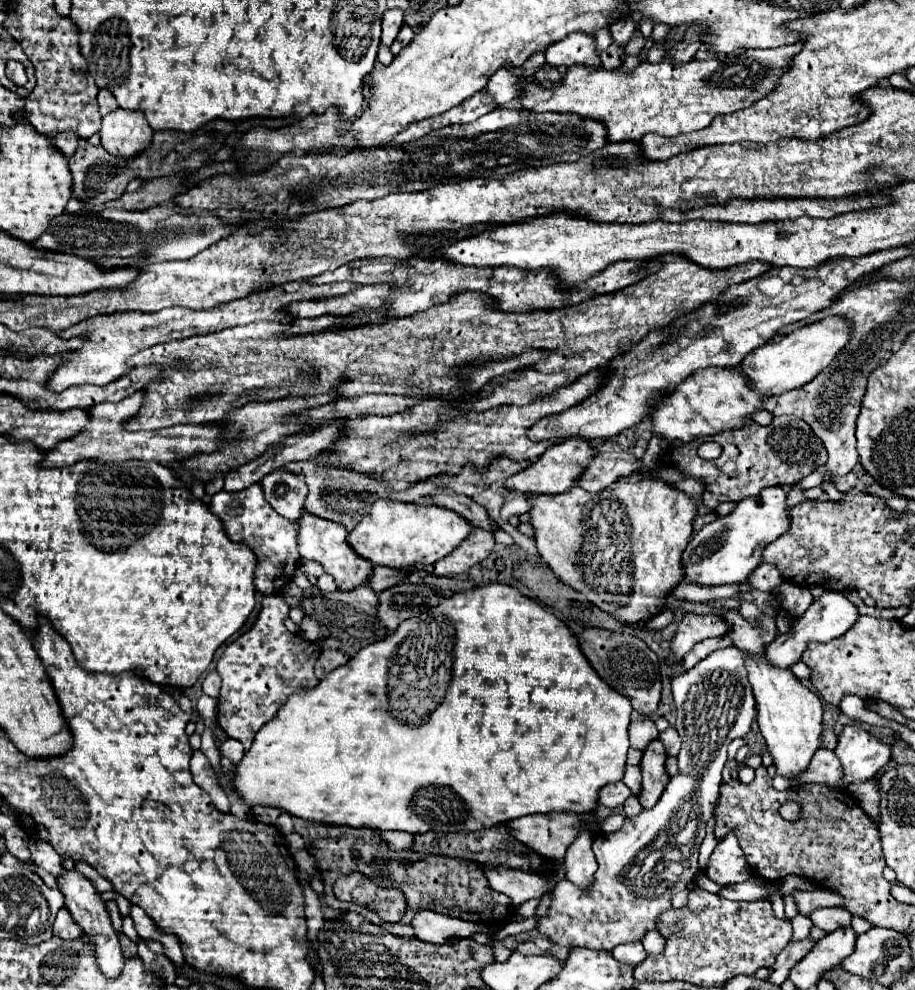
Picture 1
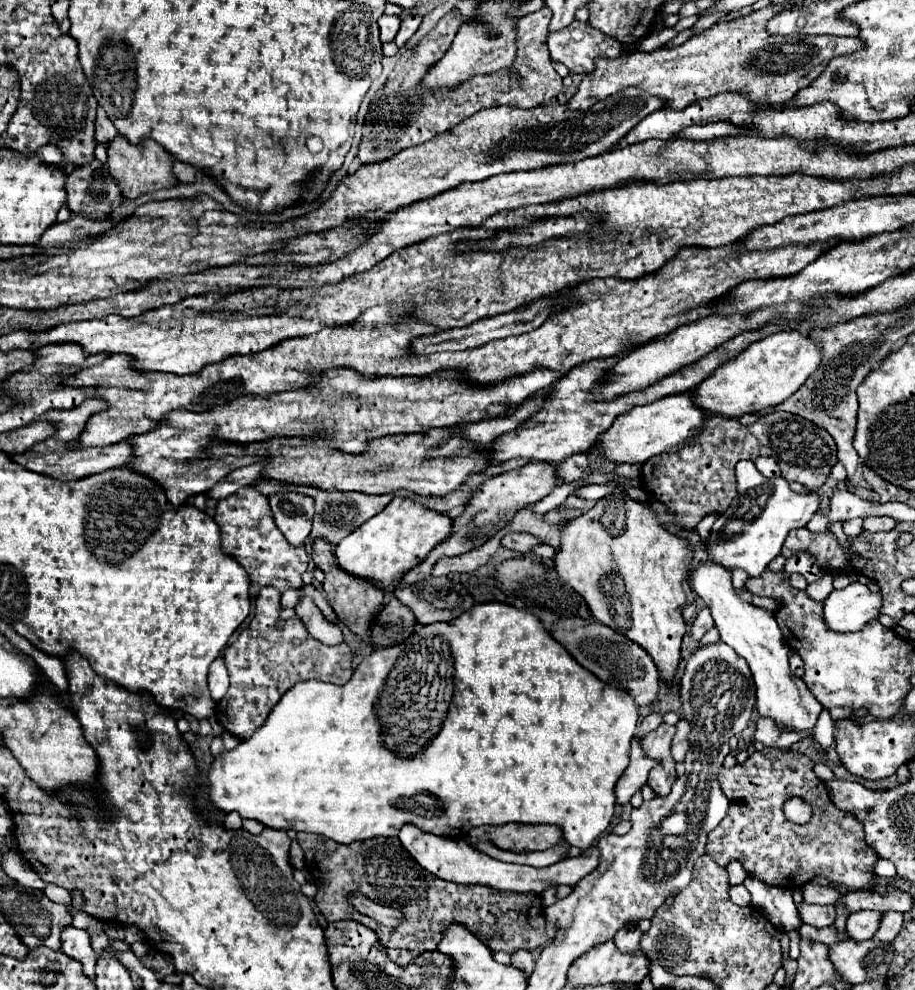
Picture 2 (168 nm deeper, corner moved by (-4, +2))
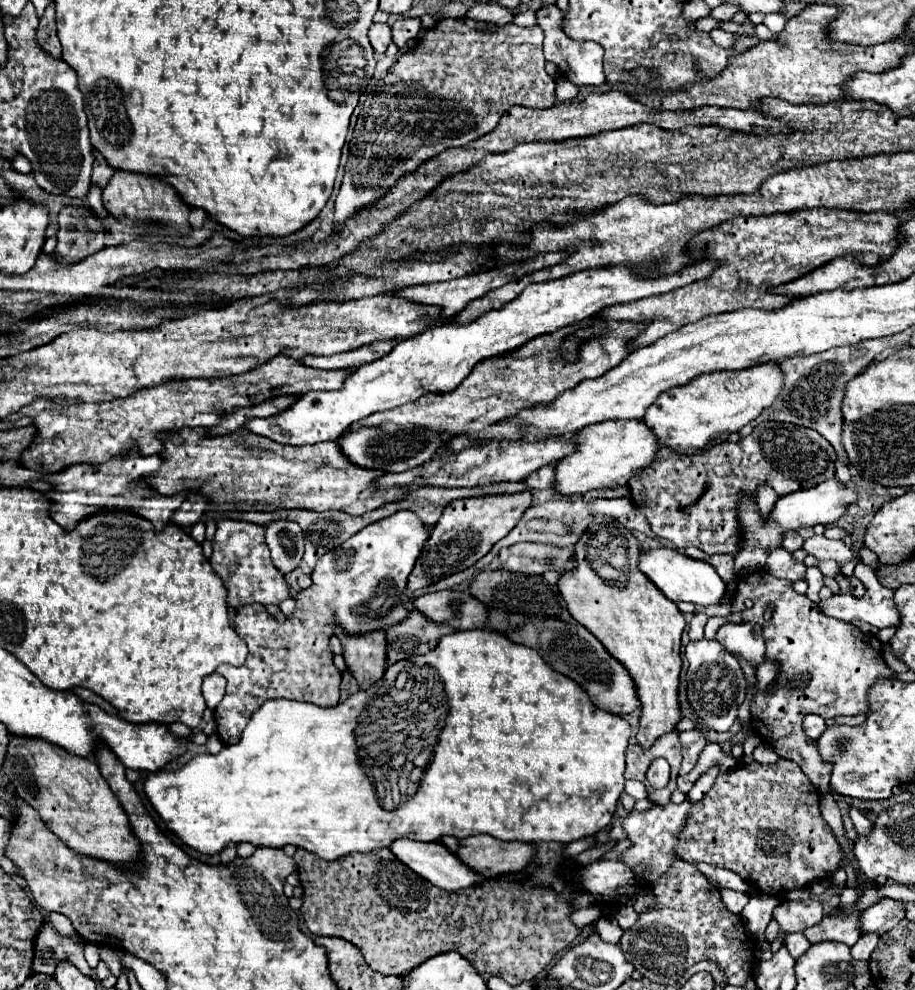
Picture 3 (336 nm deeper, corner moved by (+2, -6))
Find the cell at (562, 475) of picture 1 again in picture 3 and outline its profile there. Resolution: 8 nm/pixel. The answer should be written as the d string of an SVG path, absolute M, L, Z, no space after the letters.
M515 493L515 495L493 495L493 497L477 497L477 499L459 499L449 503L443 509L441 519L435 523L435 527L429 533L429 539L425 545L415 569L409 575L407 591L423 589L431 583L437 583L443 577L449 577L453 573L465 571L473 563L477 563L483 555L491 551L491 547L503 539L515 523L521 519L525 509L531 505L531 493Z

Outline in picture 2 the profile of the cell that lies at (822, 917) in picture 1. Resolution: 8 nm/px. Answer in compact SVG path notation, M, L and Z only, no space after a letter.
M801 903L797 907L801 921L809 923L813 927L831 927L835 923L837 911L833 905L809 905L809 903Z

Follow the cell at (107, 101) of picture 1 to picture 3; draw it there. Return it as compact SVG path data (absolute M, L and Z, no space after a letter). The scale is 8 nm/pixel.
M95 151L95 165L93 165L93 183L97 185L97 187L105 187L107 183L109 183L109 179L111 179L111 175L113 175L113 169L105 163L105 159L101 157L101 153L99 151Z

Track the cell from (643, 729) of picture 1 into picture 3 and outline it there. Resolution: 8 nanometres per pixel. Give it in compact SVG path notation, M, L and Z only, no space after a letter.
M609 525L599 531L599 547L591 543L591 537L585 535L575 545L575 557L577 557L577 569L563 573L559 579L559 591L567 603L567 609L571 617L587 627L601 643L603 647L619 659L619 663L633 675L635 687L637 687L637 699L641 703L641 717L639 717L639 731L637 731L637 743L641 747L653 745L659 735L667 735L669 731L675 731L679 719L681 719L681 707L679 707L679 671L681 671L681 633L685 629L683 613L677 609L673 601L669 601L661 591L637 569L637 559L641 555L641 549L637 545L637 539L629 535L629 529L623 525Z

